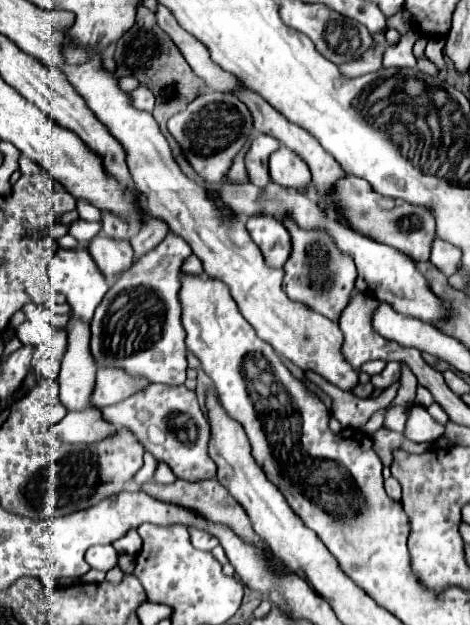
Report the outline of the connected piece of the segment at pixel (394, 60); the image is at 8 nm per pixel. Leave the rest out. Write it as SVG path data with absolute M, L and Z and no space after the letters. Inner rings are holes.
M408 29L406 35L396 45L390 45L383 53L382 67L396 69L414 69L416 67L416 57L412 55L412 45L418 39L416 29Z

